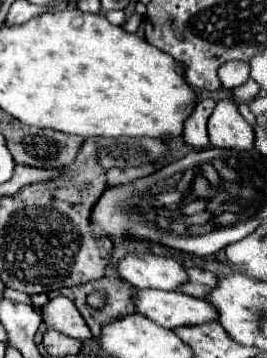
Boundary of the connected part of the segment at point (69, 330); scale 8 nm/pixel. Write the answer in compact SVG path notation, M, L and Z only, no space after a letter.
M56 297L50 303L42 305L40 315L42 315L42 323L48 329L56 329L68 337L82 341L92 335L86 321L82 319L78 309L74 307L74 303L66 297Z

